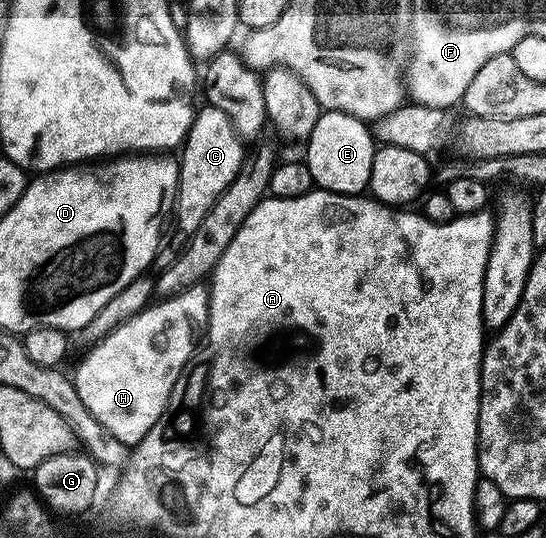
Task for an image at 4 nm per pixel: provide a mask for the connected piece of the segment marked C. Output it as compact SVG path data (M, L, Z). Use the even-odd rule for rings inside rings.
M202 106L193 116L193 124L179 151L179 181L177 182L177 198L175 200L175 219L177 227L185 237L197 232L203 217L215 205L218 197L235 181L247 154L246 144L238 135L235 125L223 113L223 109Z

